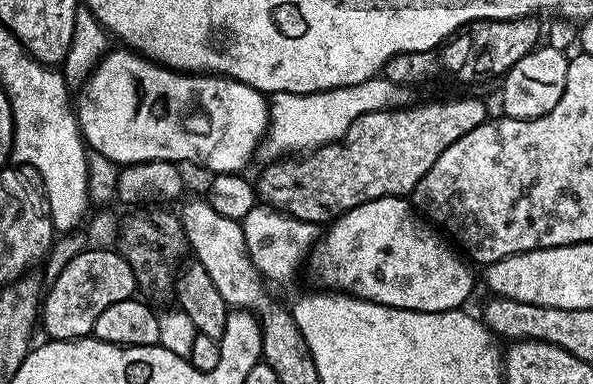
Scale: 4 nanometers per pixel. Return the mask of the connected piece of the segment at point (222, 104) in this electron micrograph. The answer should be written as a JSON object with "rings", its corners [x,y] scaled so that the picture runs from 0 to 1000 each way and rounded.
{"rings":[[[199,122],[199,130],[180,135],[177,148],[159,174],[159,188],[138,214],[128,242],[128,292],[132,299],[132,328],[138,344],[138,365],[160,401],[175,406],[191,419],[199,435],[226,427],[253,424],[256,417],[277,417],[295,424],[322,419],[327,430],[349,430],[356,453],[398,451],[406,453],[408,440],[423,417],[430,417],[435,378],[449,354],[449,331],[455,320],[455,276],[450,245],[440,242],[437,232],[418,227],[390,201],[369,201],[366,195],[342,195],[339,190],[304,190],[298,180],[285,180],[275,169],[265,169],[251,159],[248,148],[223,128]]]}

